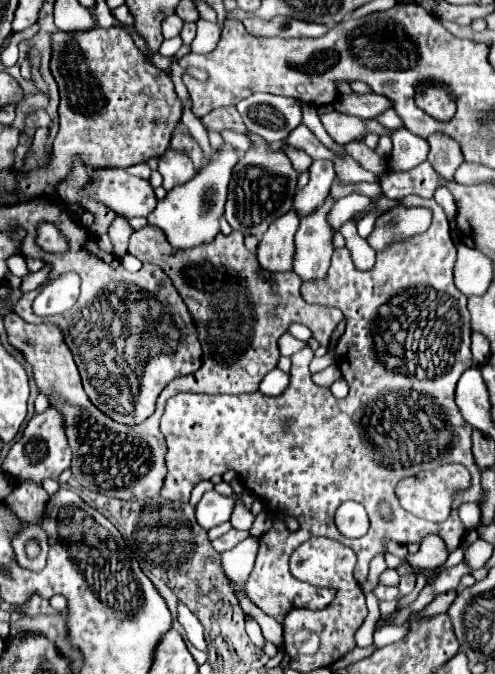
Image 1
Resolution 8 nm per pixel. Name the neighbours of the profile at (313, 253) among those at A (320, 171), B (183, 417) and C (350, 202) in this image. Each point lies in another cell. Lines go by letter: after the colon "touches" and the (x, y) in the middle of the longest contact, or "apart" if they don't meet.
A: touches (316, 207)
B: touches (327, 270)
C: touches (327, 218)

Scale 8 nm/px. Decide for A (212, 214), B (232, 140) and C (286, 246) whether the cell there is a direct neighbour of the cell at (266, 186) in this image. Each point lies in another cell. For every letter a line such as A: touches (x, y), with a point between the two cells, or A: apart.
A: touches (228, 184)
B: touches (250, 147)
C: touches (274, 221)

